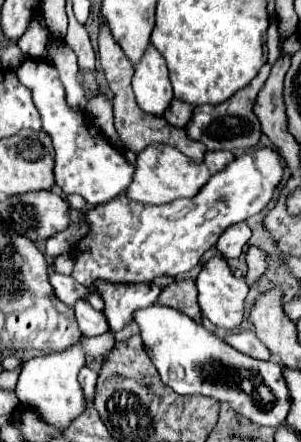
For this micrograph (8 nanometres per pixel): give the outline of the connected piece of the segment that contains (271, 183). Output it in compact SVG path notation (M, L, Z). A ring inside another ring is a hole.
M256 146L242 156L236 156L224 170L216 172L194 198L148 206L122 194L106 204L90 208L84 216L90 232L78 242L72 278L96 292L94 282L98 278L130 284L152 282L160 274L180 276L192 270L228 226L266 208L284 176L284 166L276 148Z

